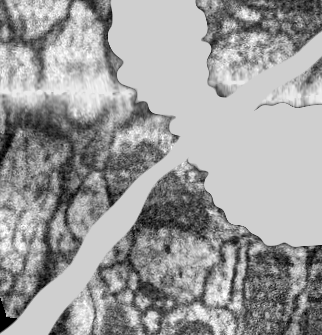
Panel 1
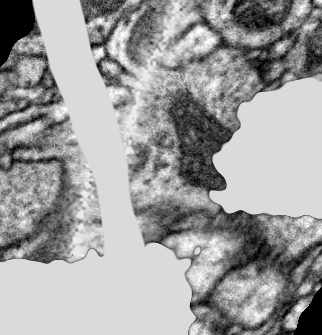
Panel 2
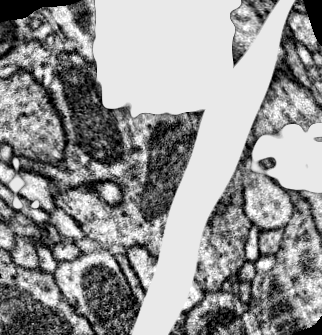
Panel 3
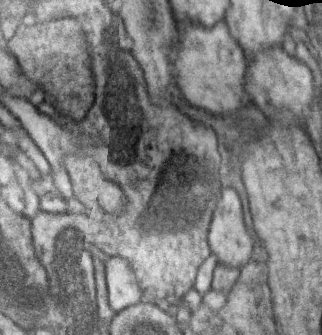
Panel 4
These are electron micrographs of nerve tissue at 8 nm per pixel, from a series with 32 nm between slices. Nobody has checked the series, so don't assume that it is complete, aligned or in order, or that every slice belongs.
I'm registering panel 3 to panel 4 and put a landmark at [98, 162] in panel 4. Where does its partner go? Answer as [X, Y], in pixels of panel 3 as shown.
[96, 196]

